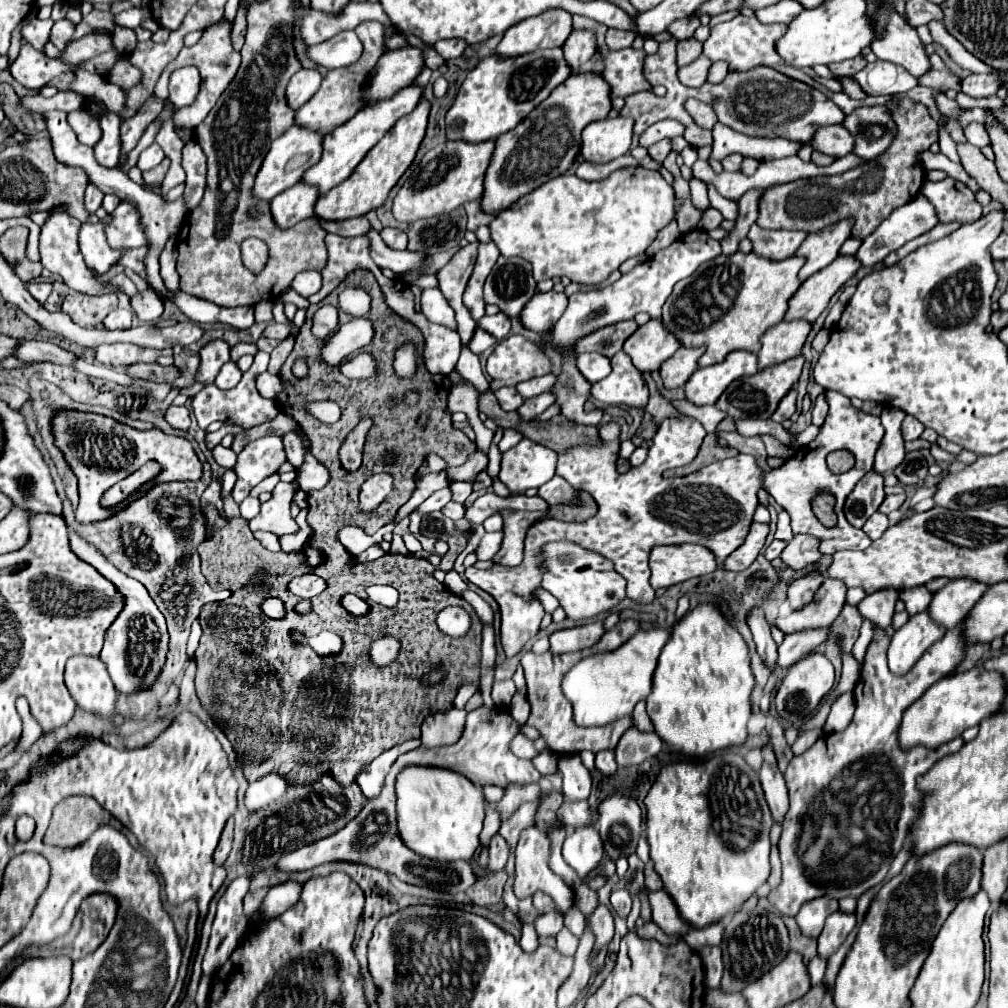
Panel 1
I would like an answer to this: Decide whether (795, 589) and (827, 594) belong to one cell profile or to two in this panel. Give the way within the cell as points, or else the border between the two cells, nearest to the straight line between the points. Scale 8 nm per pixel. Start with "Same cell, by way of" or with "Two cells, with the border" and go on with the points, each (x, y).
Two cells, with the border (793, 610), (800, 610), (803, 606), (809, 604), (813, 600), (815, 592), (826, 580), (826, 577)

